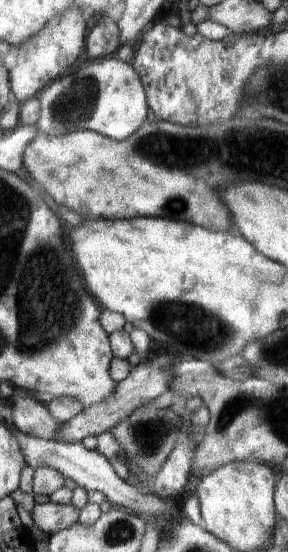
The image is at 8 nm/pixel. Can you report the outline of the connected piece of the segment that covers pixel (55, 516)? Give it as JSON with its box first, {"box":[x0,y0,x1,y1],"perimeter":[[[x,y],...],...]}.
{"box":[31,499,79,536],"perimeter":[[[47,499],[37,500],[31,514],[36,528],[50,536],[70,528],[79,520],[79,509],[70,501],[59,504]]]}

